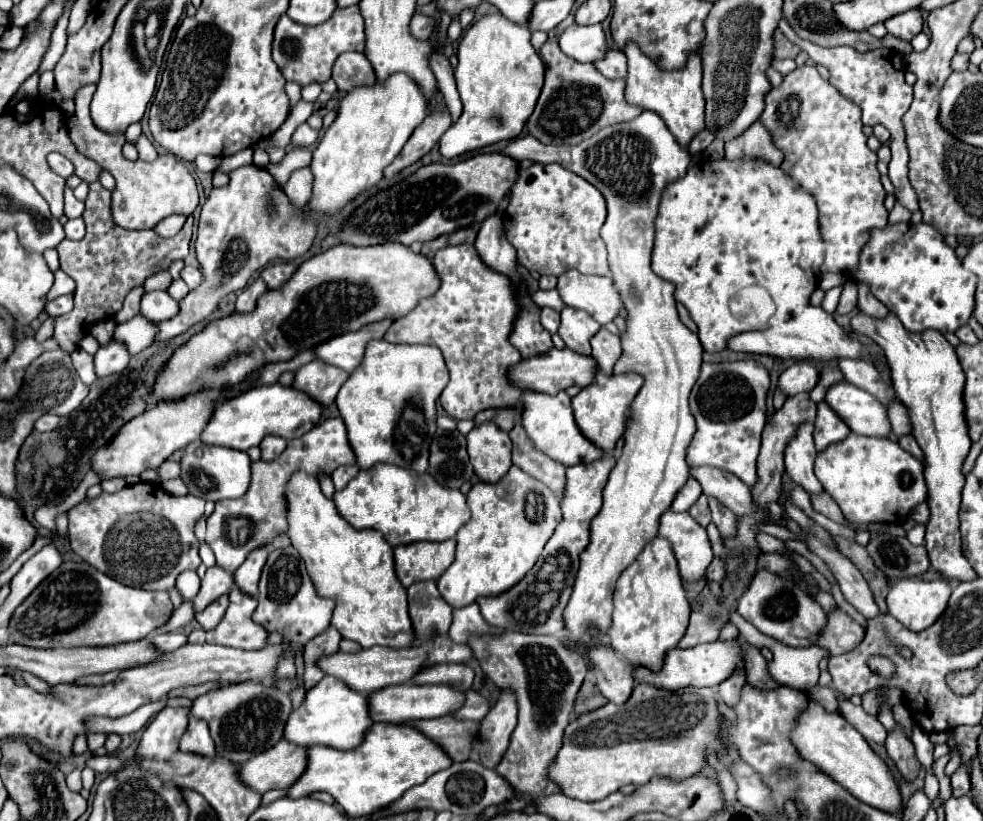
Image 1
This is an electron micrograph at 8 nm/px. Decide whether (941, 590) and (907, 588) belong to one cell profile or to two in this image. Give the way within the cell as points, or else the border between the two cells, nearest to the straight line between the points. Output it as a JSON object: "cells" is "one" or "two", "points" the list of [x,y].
{"cells":"one","points":[[926,592],[915,598]]}

